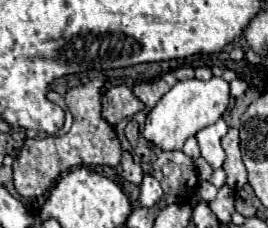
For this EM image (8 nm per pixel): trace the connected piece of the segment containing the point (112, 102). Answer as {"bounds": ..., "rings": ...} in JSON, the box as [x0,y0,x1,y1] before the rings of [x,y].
{"bounds":[102,86,144,126],"rings":[[[114,86],[106,90],[102,98],[102,116],[112,126],[118,124],[122,118],[134,116],[140,110],[144,110],[144,104],[132,94],[128,86]]]}

